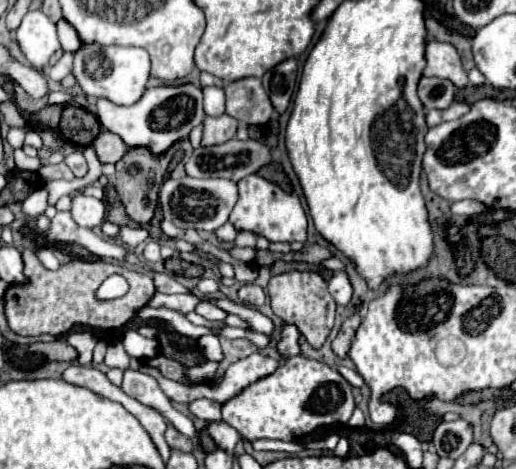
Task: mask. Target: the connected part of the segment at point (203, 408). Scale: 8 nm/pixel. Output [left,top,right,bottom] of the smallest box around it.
[189,399,221,421]

